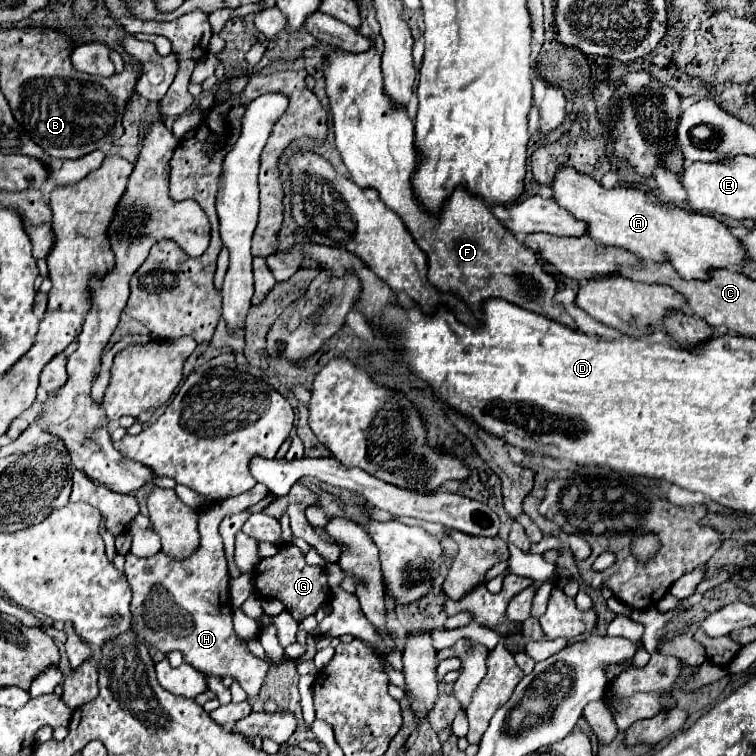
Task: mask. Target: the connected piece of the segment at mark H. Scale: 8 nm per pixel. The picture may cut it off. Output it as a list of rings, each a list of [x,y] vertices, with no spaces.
[[[256,484],[250,492],[228,498],[204,510],[198,522],[200,546],[182,562],[164,556],[164,552],[158,552],[152,558],[138,558],[130,552],[124,556],[124,572],[132,588],[132,630],[138,634],[138,638],[164,654],[172,650],[182,652],[184,662],[202,674],[220,678],[231,676],[246,690],[248,698],[256,698],[266,678],[268,664],[258,660],[232,630],[232,602],[228,592],[230,574],[218,526],[224,516],[258,504],[266,494],[268,486]]]

